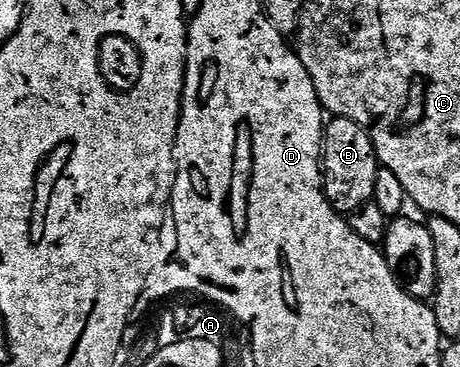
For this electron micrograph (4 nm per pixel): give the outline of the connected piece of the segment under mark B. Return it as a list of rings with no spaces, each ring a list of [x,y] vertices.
[[[333,118],[325,126],[322,174],[327,201],[336,212],[346,217],[373,200],[379,168],[379,159],[373,149],[372,138],[365,128],[360,128],[349,119],[338,118]]]

